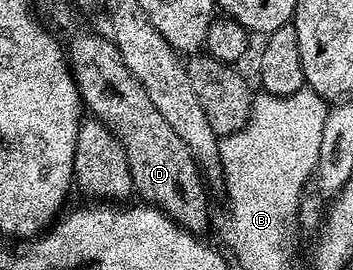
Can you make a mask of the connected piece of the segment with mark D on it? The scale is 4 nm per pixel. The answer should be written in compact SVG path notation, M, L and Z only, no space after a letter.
M109 37L103 42L75 42L70 38L69 43L74 46L74 62L78 62L78 66L94 62L94 74L90 74L90 82L86 82L86 95L82 100L89 113L91 110L94 113L91 115L103 122L114 133L116 140L120 140L124 156L128 156L133 193L139 194L143 203L153 204L183 230L205 235L205 230L210 226L210 206L206 203L200 166L190 154L185 141L180 140L172 130L172 125L164 120L159 109L152 104L148 92L122 62Z

